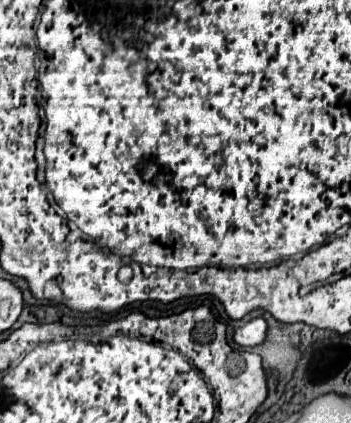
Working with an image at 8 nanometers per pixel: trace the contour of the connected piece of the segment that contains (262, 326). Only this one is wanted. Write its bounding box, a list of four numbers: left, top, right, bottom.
[232,318,266,348]

